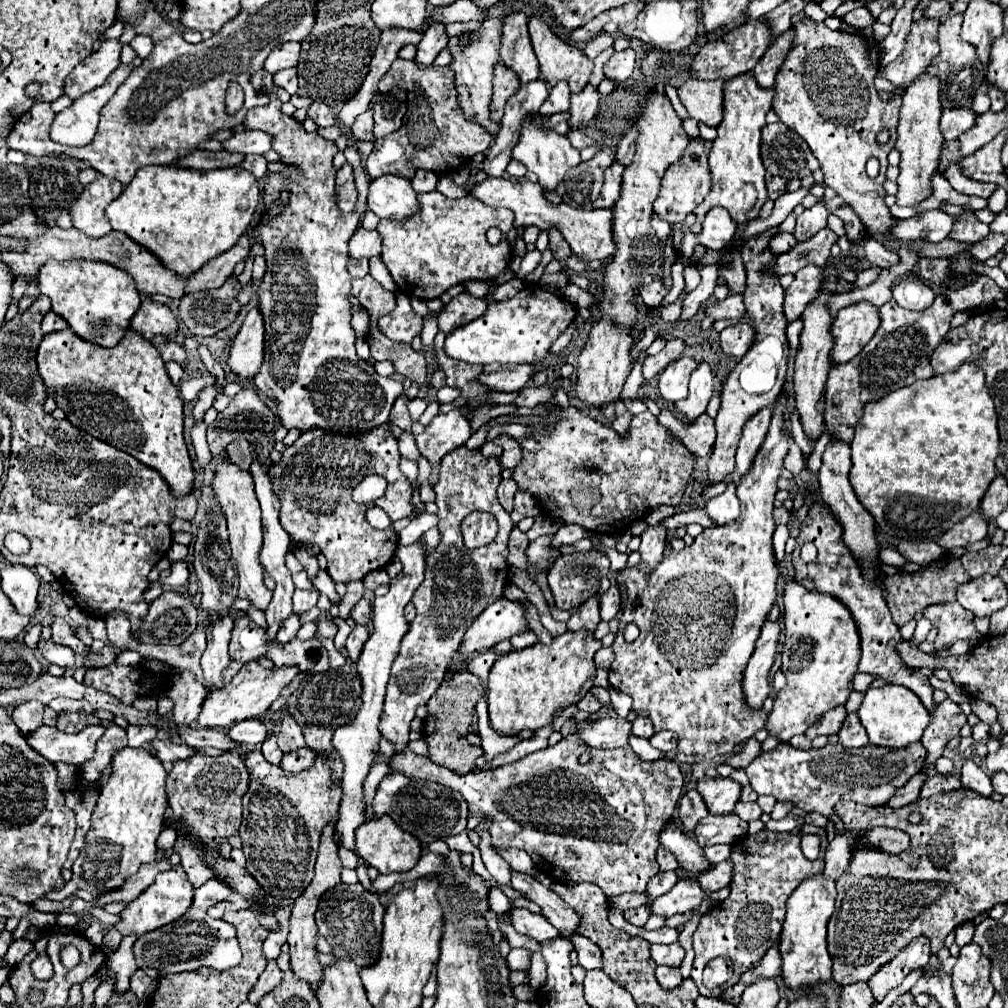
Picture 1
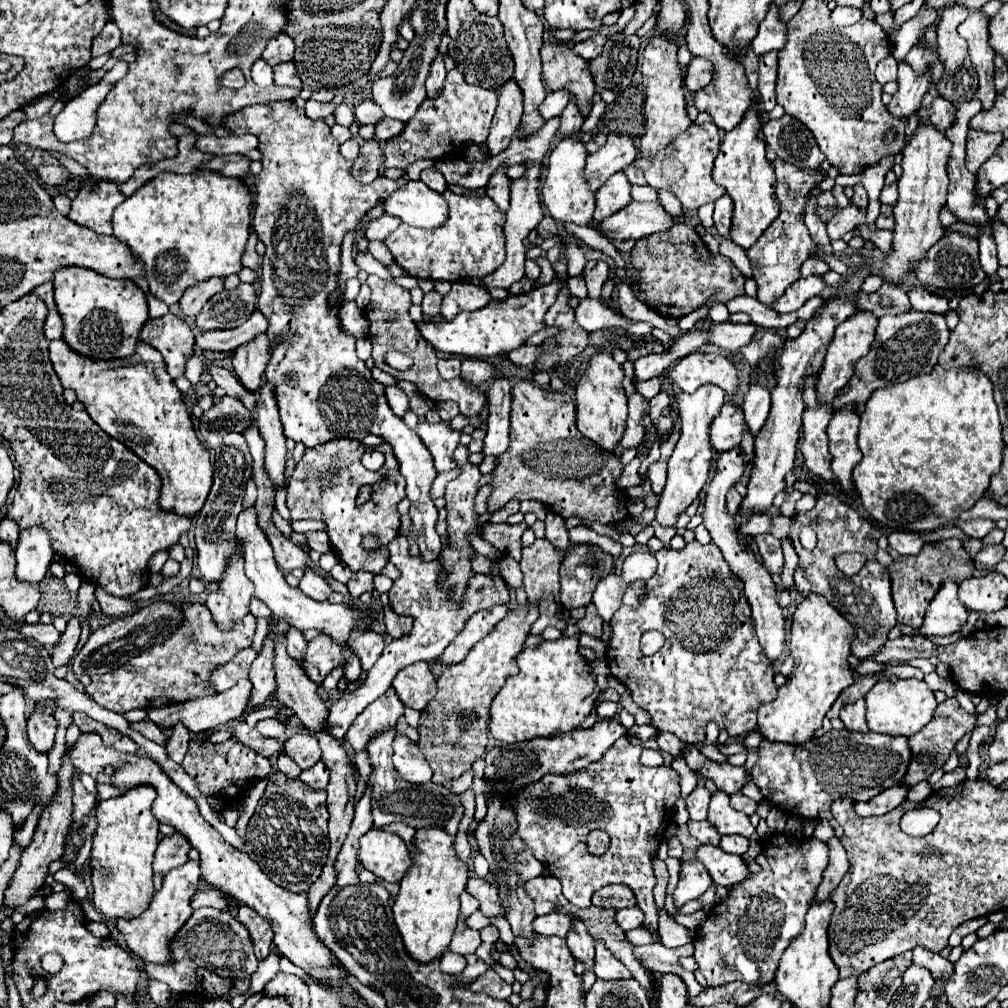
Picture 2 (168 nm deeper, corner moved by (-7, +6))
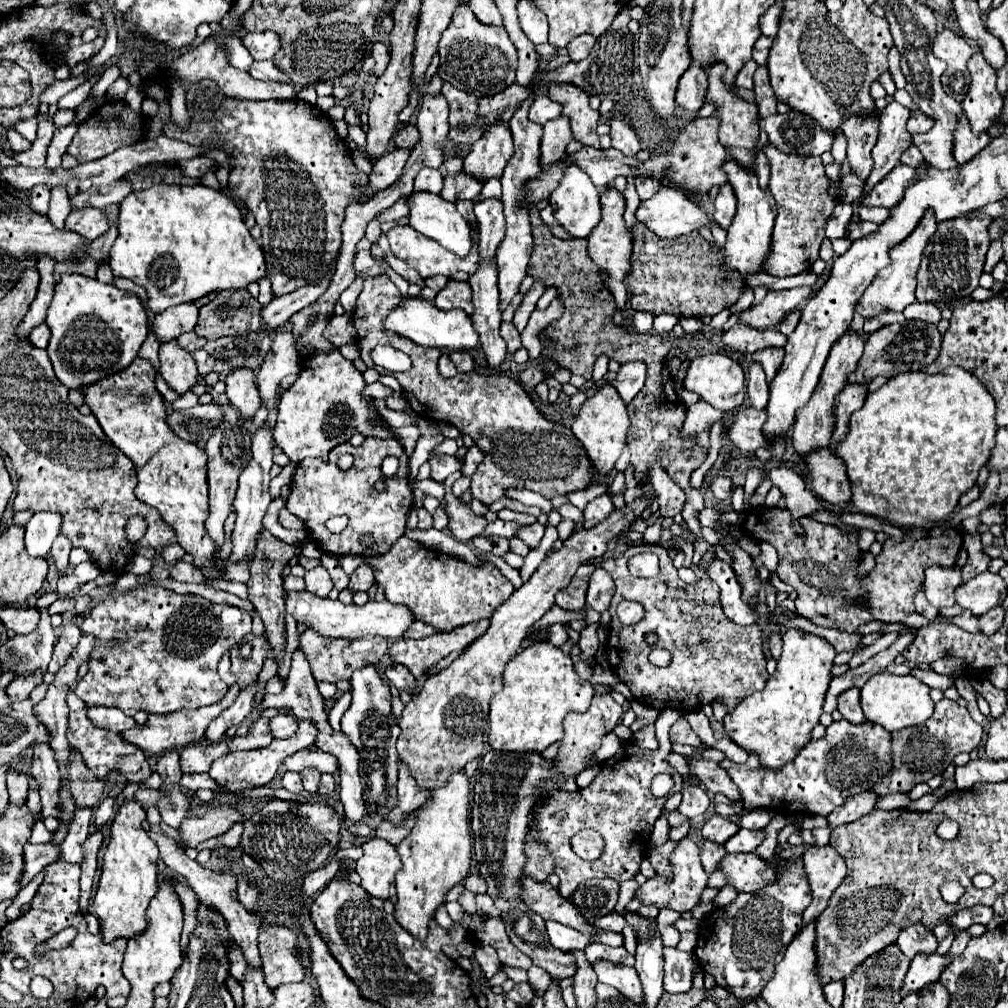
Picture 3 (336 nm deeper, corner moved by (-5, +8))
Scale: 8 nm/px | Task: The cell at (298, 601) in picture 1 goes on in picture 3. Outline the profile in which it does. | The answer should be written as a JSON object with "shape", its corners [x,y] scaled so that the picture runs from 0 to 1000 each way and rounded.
{"shape":[[[313,562],[313,563],[306,565],[302,575],[304,575],[304,585],[317,591],[317,593],[319,591],[323,593],[327,589],[327,585],[329,585],[329,573],[327,573],[327,569],[325,569],[325,565],[321,562]]]}

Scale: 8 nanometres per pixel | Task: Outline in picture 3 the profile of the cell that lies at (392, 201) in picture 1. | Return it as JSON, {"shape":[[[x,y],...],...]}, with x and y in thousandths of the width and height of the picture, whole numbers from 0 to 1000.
{"shape":[[[411,190],[407,194],[407,224],[454,252],[454,256],[460,256],[470,244],[464,220],[456,214],[452,202],[438,198],[435,192]]]}

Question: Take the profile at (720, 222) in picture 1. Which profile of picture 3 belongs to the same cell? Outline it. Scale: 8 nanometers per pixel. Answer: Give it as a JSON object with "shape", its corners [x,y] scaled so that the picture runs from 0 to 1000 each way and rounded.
{"shape":[[[718,183],[714,187],[714,192],[710,194],[708,198],[708,218],[710,222],[714,222],[716,226],[722,226],[726,216],[730,212],[730,194],[728,194],[728,188],[724,183]]]}

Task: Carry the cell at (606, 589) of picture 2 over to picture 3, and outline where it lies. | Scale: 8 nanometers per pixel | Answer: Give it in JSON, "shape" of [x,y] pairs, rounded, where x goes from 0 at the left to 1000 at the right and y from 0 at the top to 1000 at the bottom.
{"shape":[[[591,563],[585,571],[585,581],[583,581],[583,591],[581,597],[585,603],[591,607],[599,607],[605,601],[605,595],[609,591],[609,577],[605,569],[597,563]]]}

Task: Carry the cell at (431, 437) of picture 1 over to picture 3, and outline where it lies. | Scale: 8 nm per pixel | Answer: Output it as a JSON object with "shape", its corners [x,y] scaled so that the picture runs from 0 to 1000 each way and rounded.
{"shape":[[[433,452],[433,454],[427,454],[427,462],[429,462],[427,474],[433,478],[440,478],[446,470],[454,468],[458,460],[450,452]]]}

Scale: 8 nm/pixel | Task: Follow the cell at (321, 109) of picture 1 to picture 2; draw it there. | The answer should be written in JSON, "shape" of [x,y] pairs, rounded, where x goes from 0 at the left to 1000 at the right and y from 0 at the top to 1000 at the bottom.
{"shape":[[[341,101],[333,105],[331,115],[333,115],[333,123],[337,123],[337,125],[347,125],[347,123],[351,121],[351,111],[349,111],[349,107],[343,105]]]}

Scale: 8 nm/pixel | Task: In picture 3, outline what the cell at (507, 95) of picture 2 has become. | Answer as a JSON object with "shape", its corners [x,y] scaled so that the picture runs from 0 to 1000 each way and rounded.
{"shape":[[[490,123],[486,125],[486,129],[478,135],[478,139],[470,141],[466,151],[460,155],[460,173],[472,177],[474,181],[484,181],[486,177],[498,177],[498,169],[502,165],[502,161],[506,159],[506,153],[508,153],[508,137],[506,137],[506,127],[504,123]]]}

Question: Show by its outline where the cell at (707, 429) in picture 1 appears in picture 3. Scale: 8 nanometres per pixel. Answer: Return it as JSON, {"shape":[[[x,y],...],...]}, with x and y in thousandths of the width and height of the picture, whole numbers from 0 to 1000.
{"shape":[[[738,405],[728,413],[726,423],[722,425],[724,438],[736,448],[748,448],[752,444],[760,444],[760,431],[756,431],[756,423],[760,419],[760,407]]]}

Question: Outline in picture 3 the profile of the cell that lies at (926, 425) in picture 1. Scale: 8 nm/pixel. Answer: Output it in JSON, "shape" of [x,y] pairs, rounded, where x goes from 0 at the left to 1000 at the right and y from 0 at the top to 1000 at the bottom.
{"shape":[[[942,363],[942,365],[938,365],[938,367],[935,367],[935,369],[927,371],[927,373],[923,373],[919,369],[903,369],[903,371],[891,371],[891,373],[883,375],[869,389],[863,389],[861,395],[859,395],[859,399],[857,399],[857,403],[843,413],[841,431],[827,444],[827,450],[831,454],[835,454],[837,460],[839,460],[839,470],[843,474],[845,488],[847,488],[845,500],[851,504],[851,508],[861,510],[861,512],[869,512],[869,514],[873,514],[873,516],[877,516],[877,518],[881,518],[885,522],[907,524],[907,522],[919,522],[919,520],[927,520],[927,518],[937,518],[946,508],[946,504],[948,504],[950,494],[954,492],[954,488],[958,488],[958,486],[962,486],[966,482],[972,464],[982,454],[982,448],[986,444],[986,433],[988,433],[988,427],[990,427],[990,423],[986,419],[986,411],[988,411],[986,395],[978,389],[978,385],[974,383],[974,379],[970,379],[970,375],[966,371],[962,371],[960,367],[956,367],[956,365]]]}

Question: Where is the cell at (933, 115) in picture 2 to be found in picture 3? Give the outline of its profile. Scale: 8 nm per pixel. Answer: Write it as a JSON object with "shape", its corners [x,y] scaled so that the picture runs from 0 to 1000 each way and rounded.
{"shape":[[[905,109],[903,111],[903,119],[899,121],[899,129],[903,133],[909,133],[909,131],[921,131],[925,127],[925,117],[921,117],[919,113],[915,113],[913,109]]]}

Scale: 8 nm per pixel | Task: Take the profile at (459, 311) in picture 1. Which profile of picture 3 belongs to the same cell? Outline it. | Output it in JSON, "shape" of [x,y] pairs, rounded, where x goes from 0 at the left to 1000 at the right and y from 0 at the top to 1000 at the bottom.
{"shape":[[[444,278],[444,282],[433,292],[431,302],[435,306],[456,306],[462,312],[468,312],[468,288],[464,280]]]}

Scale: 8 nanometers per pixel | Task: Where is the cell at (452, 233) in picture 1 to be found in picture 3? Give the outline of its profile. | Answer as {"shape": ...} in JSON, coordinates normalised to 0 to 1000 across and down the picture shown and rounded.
{"shape":[[[393,224],[393,226],[389,226],[389,228],[383,230],[383,236],[385,236],[385,240],[387,240],[387,248],[389,248],[395,256],[403,258],[409,266],[413,266],[413,270],[415,270],[419,276],[433,274],[433,272],[448,274],[448,272],[452,272],[452,270],[456,270],[456,268],[462,270],[462,272],[470,272],[472,266],[474,266],[474,258],[476,258],[474,248],[472,248],[474,228],[468,228],[468,234],[470,234],[470,246],[468,246],[468,250],[466,250],[462,256],[454,256],[452,252],[444,250],[442,246],[438,246],[435,240],[431,240],[431,238],[427,238],[427,236],[421,236],[419,232],[415,232],[415,230],[413,230],[411,226],[407,226],[407,224]]]}

